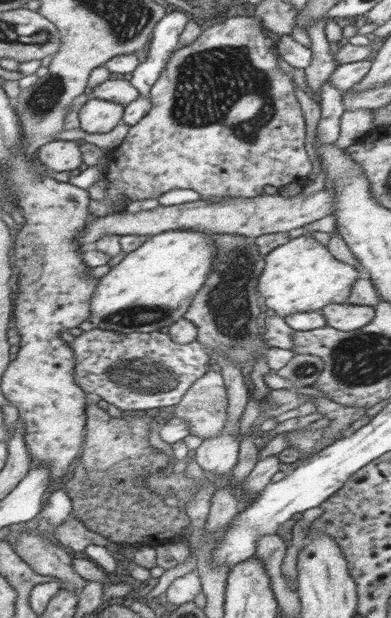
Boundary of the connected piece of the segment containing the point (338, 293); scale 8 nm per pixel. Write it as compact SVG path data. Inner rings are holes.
M301 235L290 239L286 244L273 248L264 257L264 272L257 284L257 292L264 298L264 306L273 310L278 316L285 318L295 312L320 311L328 304L342 304L347 302L352 285L364 277L361 270L354 269L350 264L336 260L326 246L322 245L312 235Z

